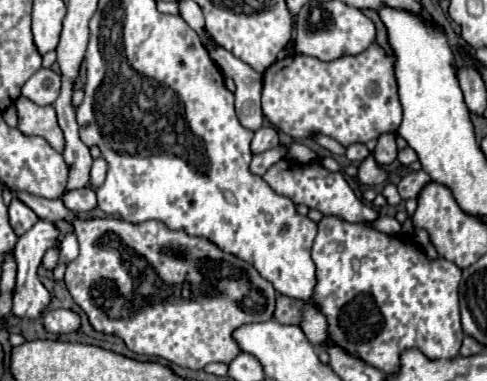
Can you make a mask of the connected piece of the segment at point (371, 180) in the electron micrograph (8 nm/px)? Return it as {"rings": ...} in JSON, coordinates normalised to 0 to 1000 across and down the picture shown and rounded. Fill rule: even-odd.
{"rings":[[[764,402],[735,433],[735,475],[747,486],[784,486],[793,475],[793,465],[797,465],[797,454],[772,433]]]}

